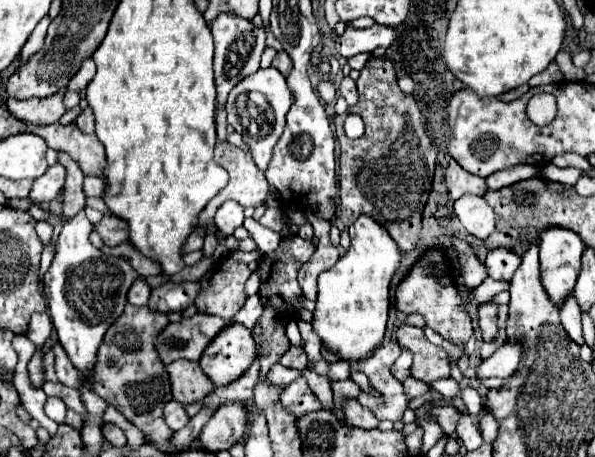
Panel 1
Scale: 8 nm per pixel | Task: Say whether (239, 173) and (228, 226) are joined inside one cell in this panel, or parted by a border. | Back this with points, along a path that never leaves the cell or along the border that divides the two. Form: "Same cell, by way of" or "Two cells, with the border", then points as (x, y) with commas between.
Two cells, with the border (217, 228), (213, 220), (216, 211), (218, 210), (218, 207), (220, 207), (222, 203), (225, 203), (229, 200), (234, 200), (237, 201), (243, 208)

